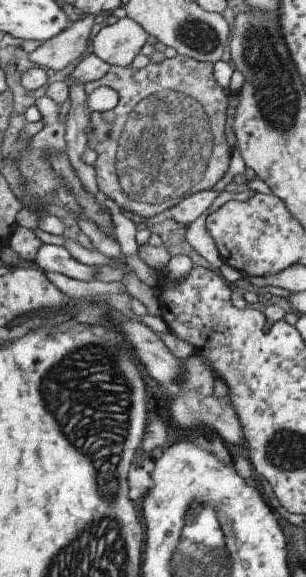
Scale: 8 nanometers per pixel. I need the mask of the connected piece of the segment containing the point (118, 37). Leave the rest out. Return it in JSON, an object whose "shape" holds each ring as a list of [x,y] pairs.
{"shape":[[[129,17],[103,23],[93,37],[92,54],[104,63],[121,68],[130,67],[131,61],[146,43],[148,34]]]}

